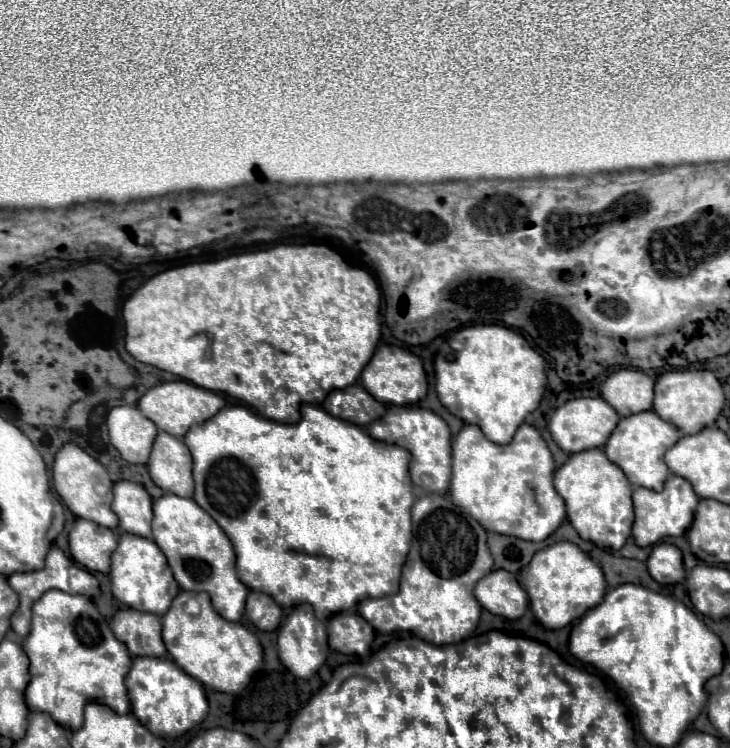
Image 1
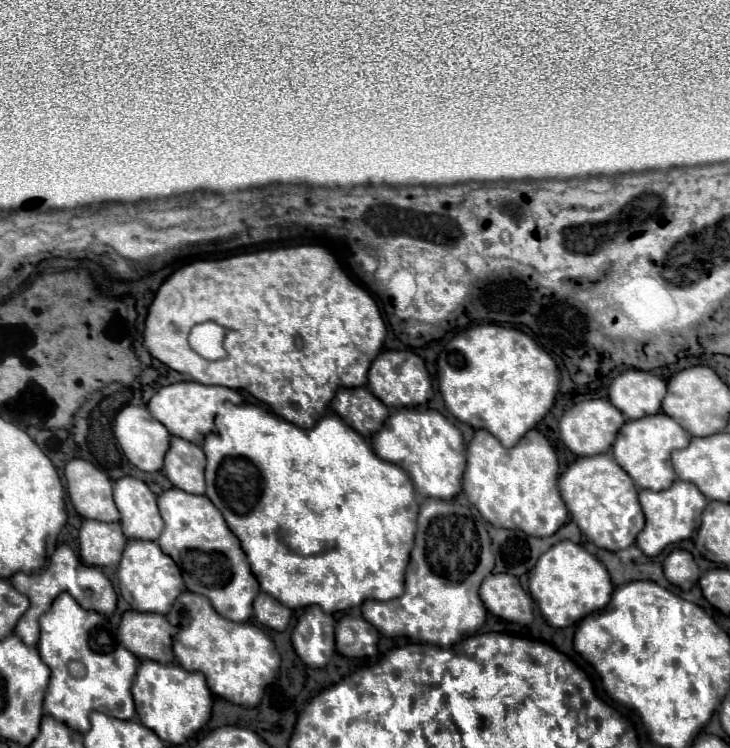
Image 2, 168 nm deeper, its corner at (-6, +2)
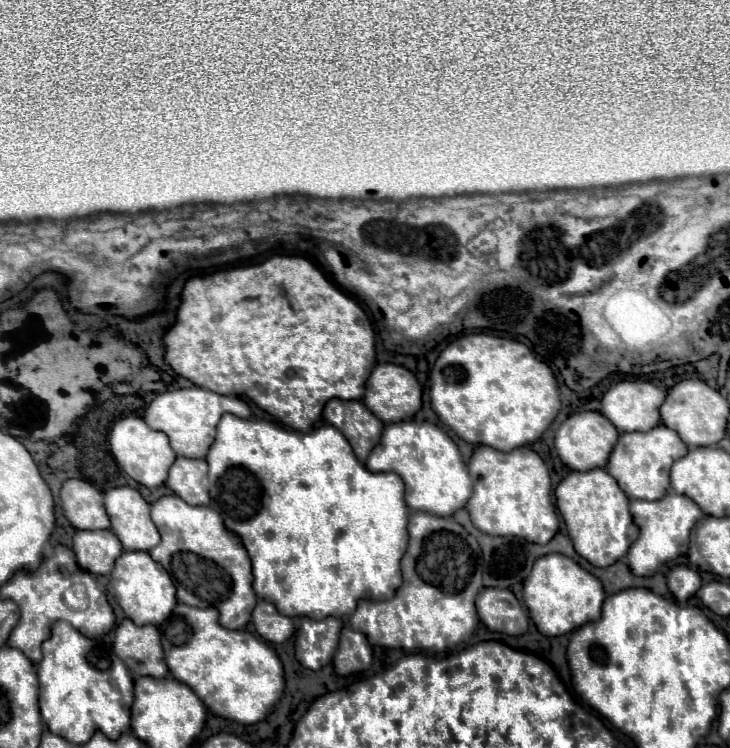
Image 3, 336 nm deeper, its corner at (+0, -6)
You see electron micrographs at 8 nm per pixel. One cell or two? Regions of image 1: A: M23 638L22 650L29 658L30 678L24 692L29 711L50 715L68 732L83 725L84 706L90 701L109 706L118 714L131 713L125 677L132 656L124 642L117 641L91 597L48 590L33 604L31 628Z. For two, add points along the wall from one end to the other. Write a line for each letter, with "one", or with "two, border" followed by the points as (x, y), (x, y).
A: one

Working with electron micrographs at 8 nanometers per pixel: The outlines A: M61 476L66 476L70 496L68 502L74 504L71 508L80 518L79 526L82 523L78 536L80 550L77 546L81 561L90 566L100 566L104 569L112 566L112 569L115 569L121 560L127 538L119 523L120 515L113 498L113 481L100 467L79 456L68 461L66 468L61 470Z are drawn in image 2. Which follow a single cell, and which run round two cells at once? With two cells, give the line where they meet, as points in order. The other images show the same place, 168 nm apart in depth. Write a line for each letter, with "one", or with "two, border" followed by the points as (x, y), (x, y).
A: two, border (80, 520), (90, 518), (106, 522), (118, 522)

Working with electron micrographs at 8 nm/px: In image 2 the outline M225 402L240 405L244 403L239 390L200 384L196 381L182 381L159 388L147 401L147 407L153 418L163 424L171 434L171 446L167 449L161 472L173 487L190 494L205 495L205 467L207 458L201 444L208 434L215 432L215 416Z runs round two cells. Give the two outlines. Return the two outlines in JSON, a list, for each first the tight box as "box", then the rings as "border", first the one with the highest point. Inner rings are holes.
[{"box":[147,381,244,445],"border":[[[182,381],[159,388],[147,401],[147,407],[153,418],[167,428],[171,437],[182,437],[201,445],[208,434],[215,432],[215,416],[225,402],[240,405],[244,403],[244,399],[240,391],[233,388]]]},{"box":[161,437,207,495],"border":[[[171,437],[161,472],[173,487],[190,494],[205,495],[205,467],[207,458],[202,447],[182,437]]]}]

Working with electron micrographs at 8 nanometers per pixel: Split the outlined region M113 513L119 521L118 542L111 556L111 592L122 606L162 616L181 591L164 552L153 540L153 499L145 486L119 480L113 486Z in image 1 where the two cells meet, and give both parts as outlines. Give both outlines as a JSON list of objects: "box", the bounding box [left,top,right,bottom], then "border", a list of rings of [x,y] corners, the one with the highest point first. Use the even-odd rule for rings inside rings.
[{"box":[112,480,153,539],"border":[[[128,480],[115,482],[112,510],[119,521],[118,532],[153,539],[153,499],[145,486]]]},{"box":[111,532,181,616],"border":[[[118,532],[115,553],[111,556],[111,592],[122,606],[140,612],[162,616],[172,605],[172,601],[181,591],[164,552],[153,539]]]}]

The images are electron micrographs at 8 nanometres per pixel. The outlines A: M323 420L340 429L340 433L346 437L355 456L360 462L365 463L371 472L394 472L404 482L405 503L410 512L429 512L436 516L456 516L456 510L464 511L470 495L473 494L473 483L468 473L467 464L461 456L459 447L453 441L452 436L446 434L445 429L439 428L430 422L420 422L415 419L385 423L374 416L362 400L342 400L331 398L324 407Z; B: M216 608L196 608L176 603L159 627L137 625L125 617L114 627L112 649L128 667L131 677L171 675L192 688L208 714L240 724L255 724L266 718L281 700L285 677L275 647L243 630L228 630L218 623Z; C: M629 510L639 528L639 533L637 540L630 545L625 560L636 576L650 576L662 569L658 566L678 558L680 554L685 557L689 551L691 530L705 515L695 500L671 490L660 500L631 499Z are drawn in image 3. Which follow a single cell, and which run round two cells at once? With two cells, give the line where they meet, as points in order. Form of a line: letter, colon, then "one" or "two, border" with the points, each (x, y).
A: two, border (385, 423), (379, 439), (365, 457), (365, 462)
B: two, border (159, 627), (160, 645), (170, 673)
C: one

